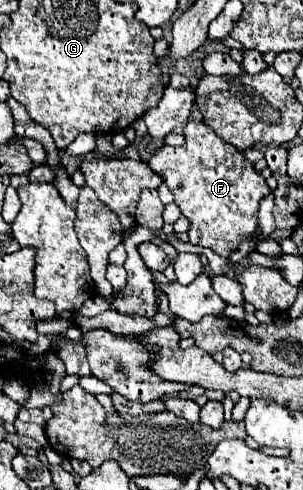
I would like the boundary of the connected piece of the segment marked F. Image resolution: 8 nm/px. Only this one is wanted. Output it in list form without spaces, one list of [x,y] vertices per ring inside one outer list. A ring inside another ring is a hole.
[[[187,122],[183,134],[183,146],[163,146],[149,160],[149,166],[165,178],[165,184],[175,196],[175,204],[189,220],[189,242],[211,248],[215,254],[229,258],[245,240],[257,236],[259,200],[269,194],[269,186],[265,178],[255,172],[253,164],[245,160],[237,148],[223,142],[209,126]]]

